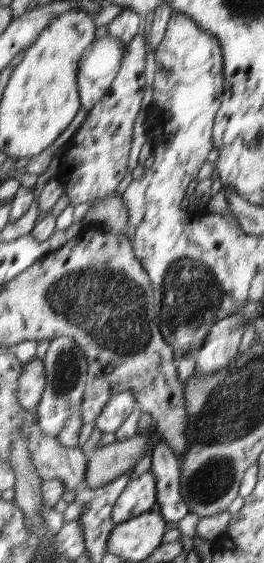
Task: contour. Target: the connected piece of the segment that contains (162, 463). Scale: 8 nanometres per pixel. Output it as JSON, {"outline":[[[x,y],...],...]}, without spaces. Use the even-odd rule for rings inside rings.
{"outline":[[[160,437],[153,449],[152,475],[156,477],[156,508],[166,523],[178,523],[190,514],[180,495],[179,460]]]}

